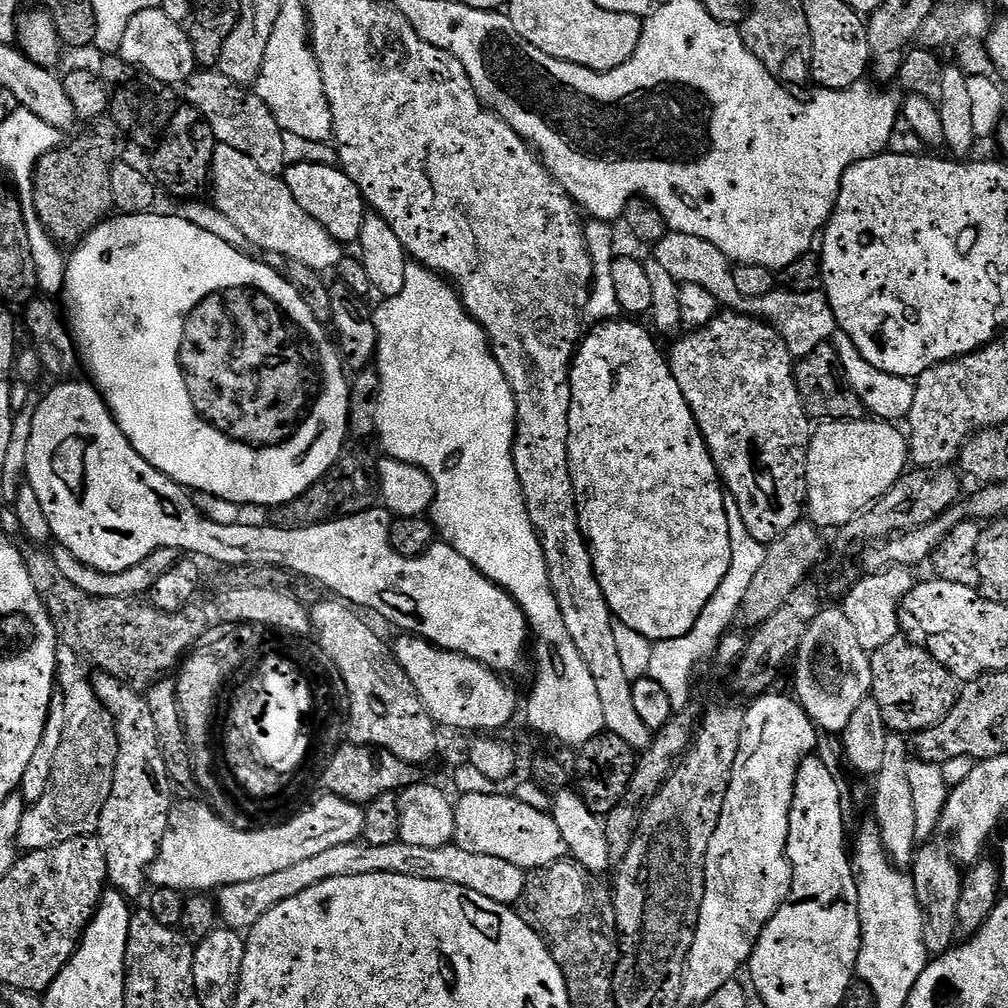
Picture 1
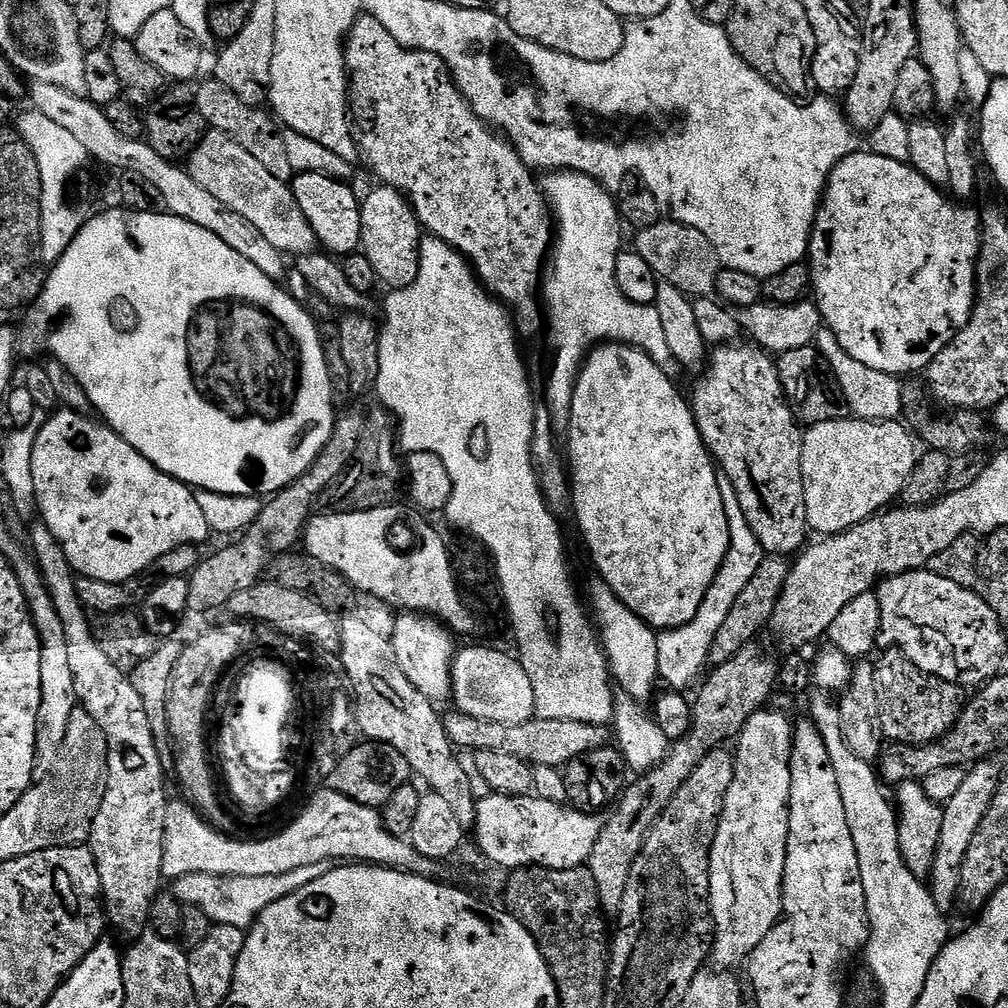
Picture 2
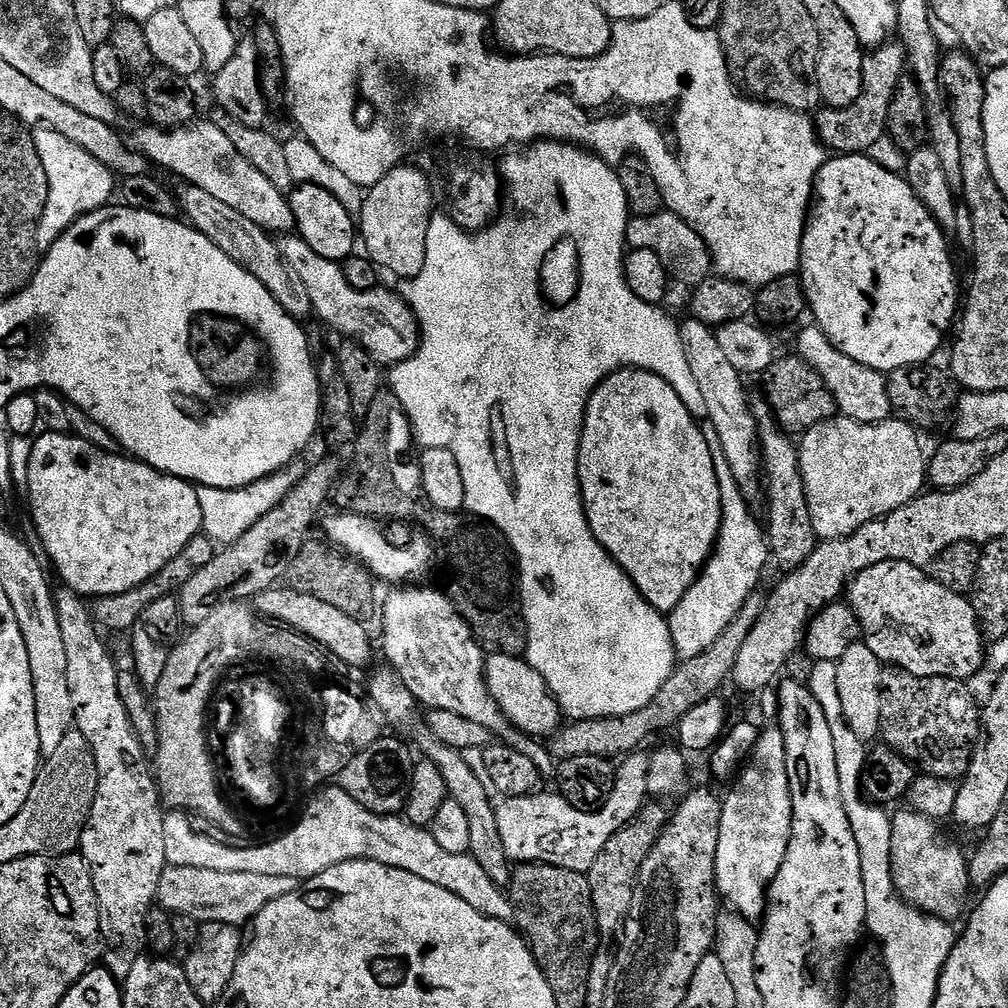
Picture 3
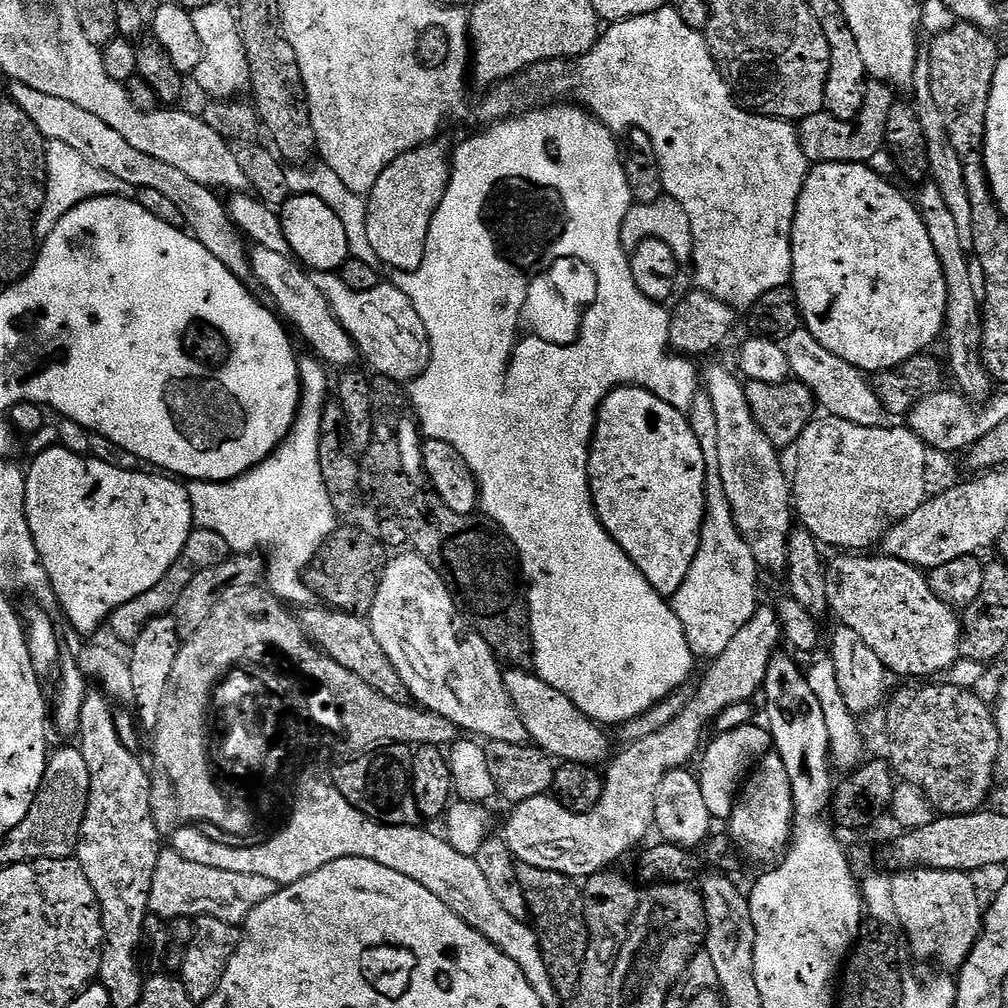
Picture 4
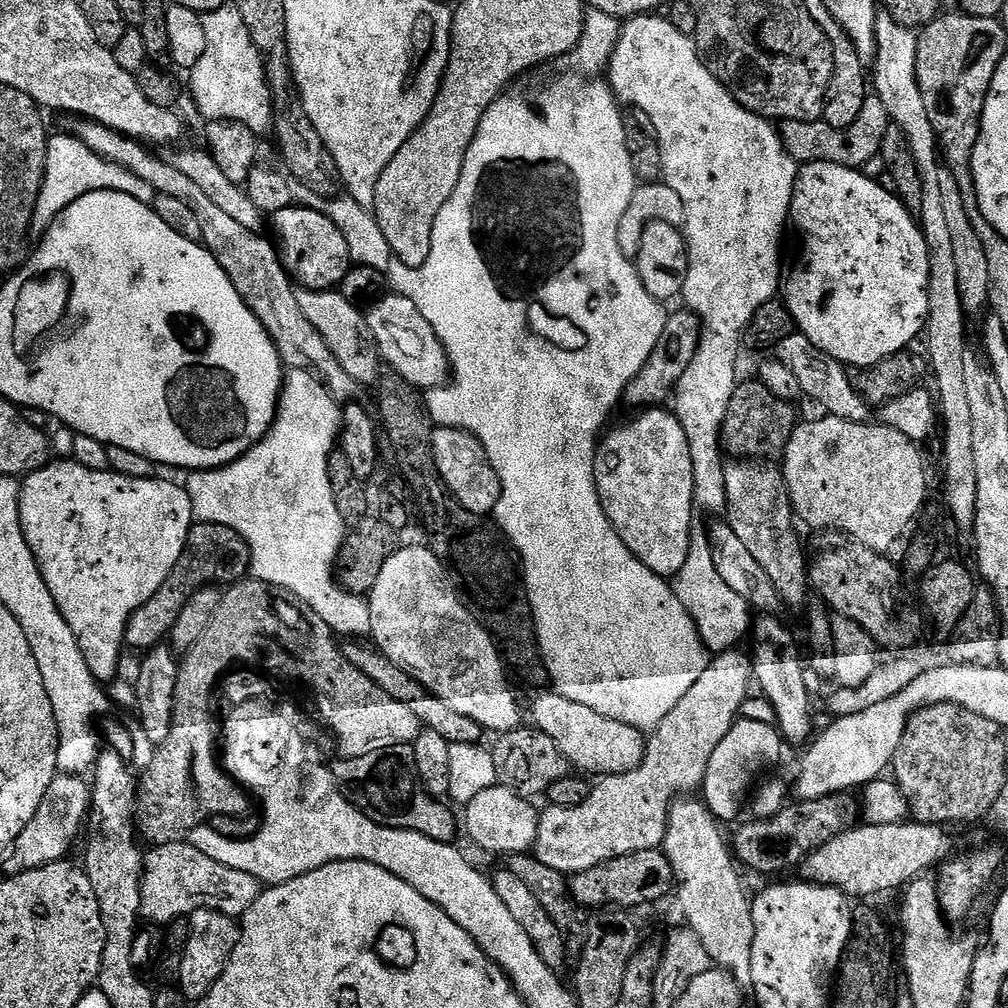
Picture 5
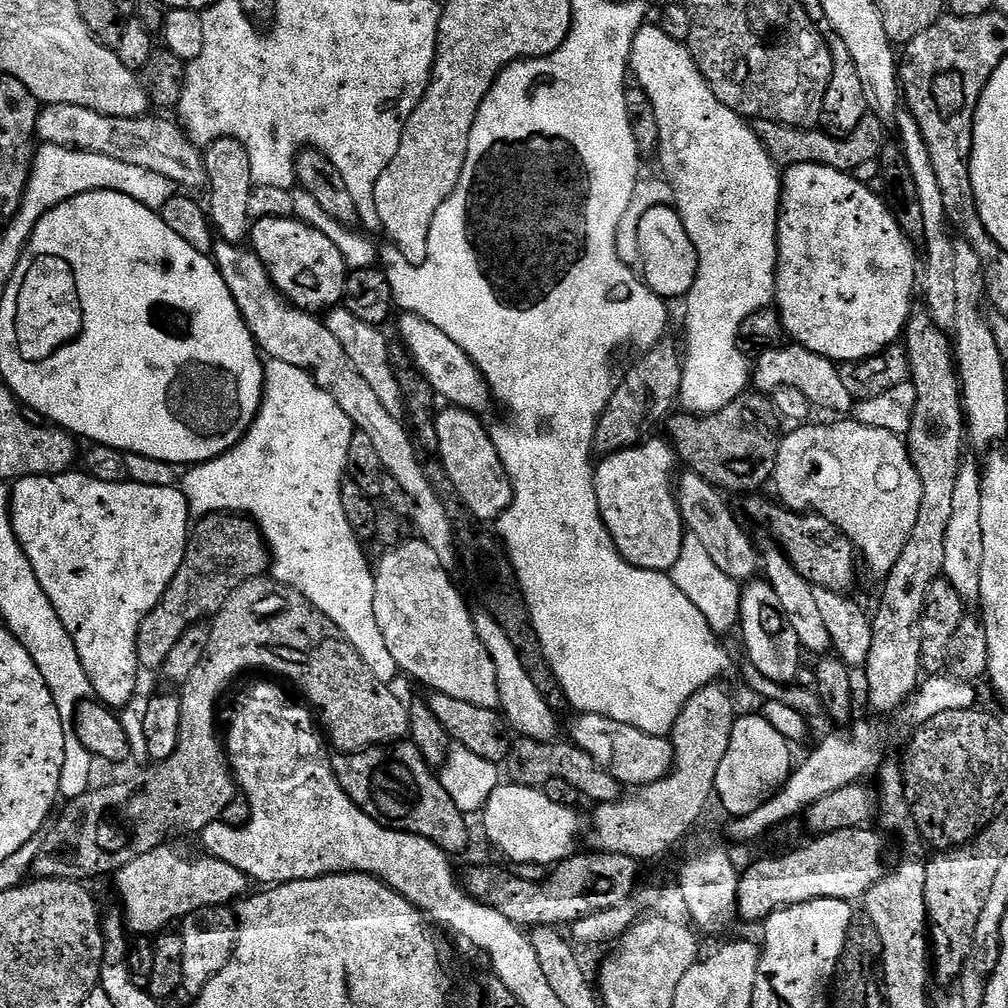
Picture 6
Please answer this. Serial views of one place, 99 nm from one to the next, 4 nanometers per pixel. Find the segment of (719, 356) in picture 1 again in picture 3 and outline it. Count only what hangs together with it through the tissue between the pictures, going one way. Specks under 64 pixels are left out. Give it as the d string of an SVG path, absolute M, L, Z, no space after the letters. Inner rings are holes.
M772 422L761 427L760 442L762 468L766 473L766 500L768 496L768 550L775 563L777 560L784 570L791 570L802 566L810 554L814 554L818 543L814 522L810 522L810 506L806 502L804 479L800 473L800 453L793 437Z

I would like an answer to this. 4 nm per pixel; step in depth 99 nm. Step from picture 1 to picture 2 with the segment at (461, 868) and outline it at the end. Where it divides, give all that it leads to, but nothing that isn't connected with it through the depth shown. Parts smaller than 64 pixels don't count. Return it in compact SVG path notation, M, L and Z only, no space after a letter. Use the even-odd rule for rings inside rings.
M333 861L314 862L314 866L298 866L298 870L286 870L286 874L250 874L249 876L223 876L222 874L186 874L182 878L171 881L170 891L181 904L198 906L202 914L213 924L222 926L238 926L245 930L252 927L257 918L266 910L266 906L274 906L274 902L282 902L294 890L302 890L302 886L310 886L310 882L322 878L322 874L330 874Z

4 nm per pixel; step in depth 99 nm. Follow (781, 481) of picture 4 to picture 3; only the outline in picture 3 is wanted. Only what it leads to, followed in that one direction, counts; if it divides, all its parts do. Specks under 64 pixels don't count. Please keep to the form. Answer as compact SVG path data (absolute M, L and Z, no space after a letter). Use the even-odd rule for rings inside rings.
M695 318L681 323L680 338L686 352L686 362L690 362L702 395L706 401L706 420L718 430L718 442L726 462L730 462L730 474L734 474L740 493L749 502L756 502L762 496L762 445L760 442L761 425L756 424L756 416L748 405L748 392L744 389L745 377L726 359L726 353L718 342L715 331L709 325Z

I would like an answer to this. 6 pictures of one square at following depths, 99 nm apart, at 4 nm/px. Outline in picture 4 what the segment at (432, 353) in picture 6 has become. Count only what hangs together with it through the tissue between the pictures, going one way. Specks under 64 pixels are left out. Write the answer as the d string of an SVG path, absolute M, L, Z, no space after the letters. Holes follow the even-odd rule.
M334 272L315 273L312 280L318 290L325 295L326 302L329 303L330 310L336 316L337 322L348 331L350 338L356 343L363 363L368 363L373 368L371 370L373 373L391 380L411 382L424 373L426 366L430 366L432 347L428 341L426 326L422 322L422 318L418 318L418 310L414 310L414 302L410 302L410 298L406 294L402 294L402 290L398 290L395 283L381 282L378 286L374 286L374 290L359 292L350 290L350 286L346 286L346 282L342 282L339 274Z

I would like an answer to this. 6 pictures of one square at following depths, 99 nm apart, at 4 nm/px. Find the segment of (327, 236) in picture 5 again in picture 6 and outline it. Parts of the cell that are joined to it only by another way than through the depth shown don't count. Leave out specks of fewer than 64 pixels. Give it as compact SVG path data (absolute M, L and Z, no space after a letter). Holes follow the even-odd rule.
M292 216L262 218L252 225L250 247L262 266L266 266L276 289L294 307L320 314L343 301L350 270L342 254L338 254L338 246L334 246L334 242L330 242L322 230L314 230L314 226L304 224Z

